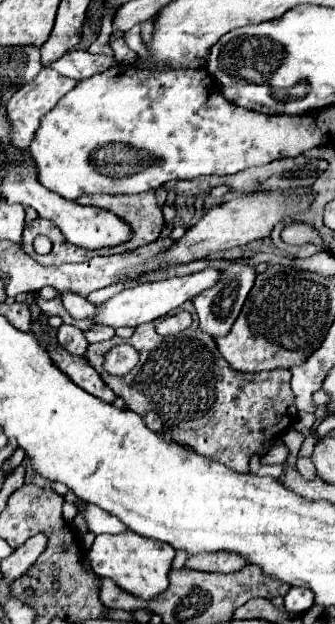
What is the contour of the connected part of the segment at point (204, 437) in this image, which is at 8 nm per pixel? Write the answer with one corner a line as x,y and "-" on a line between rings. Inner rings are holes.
194,320
194,324
184,332
164,338
156,334
154,326
156,322
140,324
134,328
134,334
130,338
114,336
112,340
90,344
86,352
86,360
96,368
96,372
112,388
112,392
126,402
126,408
136,412
150,430
168,434
174,442
190,446
194,452
212,456
212,460
220,460
228,464
228,468
232,468
234,472
248,472
250,456
254,454
264,456
268,452
266,450
268,440
282,436
296,422
298,412
290,390
290,370
276,368
270,372
252,372
252,374
232,370
228,362
222,358
212,336
198,328
198,320
-
118,344
130,344
140,354
138,364
124,376
112,376
104,370
104,356

